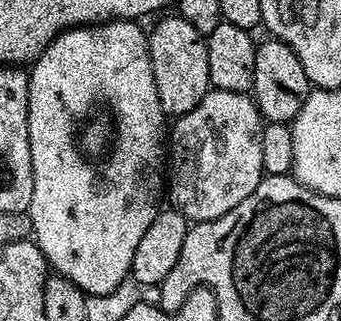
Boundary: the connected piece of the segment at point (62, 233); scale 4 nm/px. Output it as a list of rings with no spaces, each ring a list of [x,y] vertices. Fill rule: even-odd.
[[[113,19],[109,23],[97,23],[94,25],[84,25],[81,27],[72,27],[69,31],[62,31],[57,38],[54,39],[49,46],[40,53],[38,59],[35,60],[29,71],[27,84],[29,85],[29,105],[27,106],[27,124],[29,125],[29,149],[31,150],[31,160],[33,161],[33,201],[29,208],[31,217],[31,229],[33,232],[33,241],[43,250],[43,255],[54,267],[58,274],[64,279],[73,281],[73,285],[77,285],[83,290],[84,295],[100,295],[101,293],[113,293],[113,289],[117,289],[117,285],[121,285],[121,281],[129,278],[131,266],[133,265],[133,253],[137,253],[137,244],[141,241],[145,229],[149,229],[149,225],[153,225],[153,221],[158,217],[161,210],[159,198],[162,200],[165,195],[165,116],[161,109],[161,101],[157,97],[157,85],[153,81],[153,65],[149,61],[149,45],[147,44],[148,32],[139,28],[138,22],[130,19]]]

